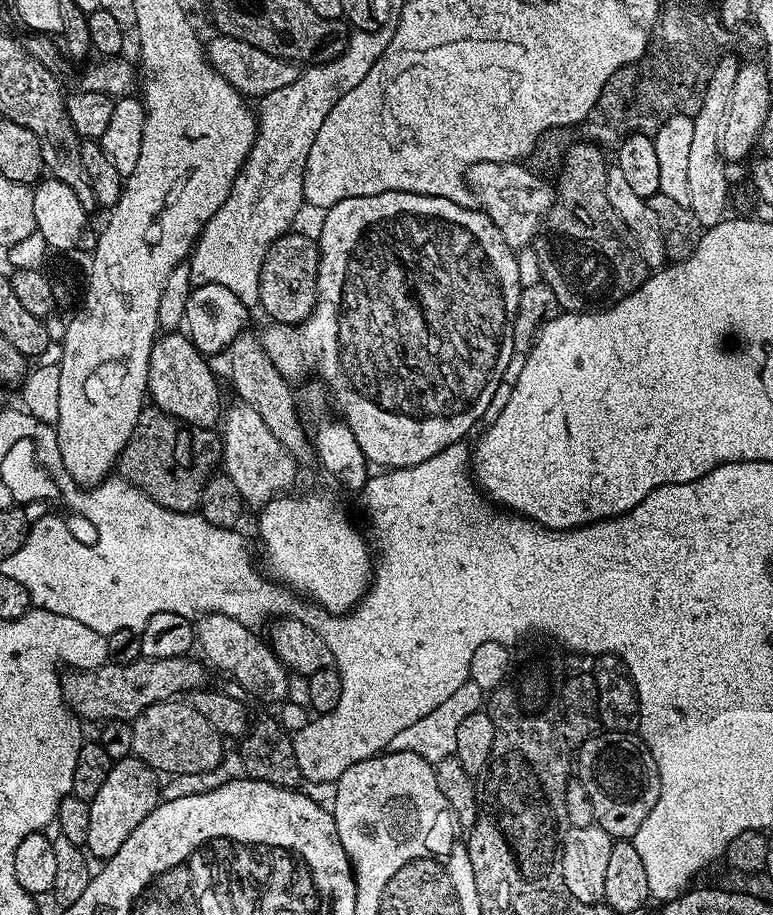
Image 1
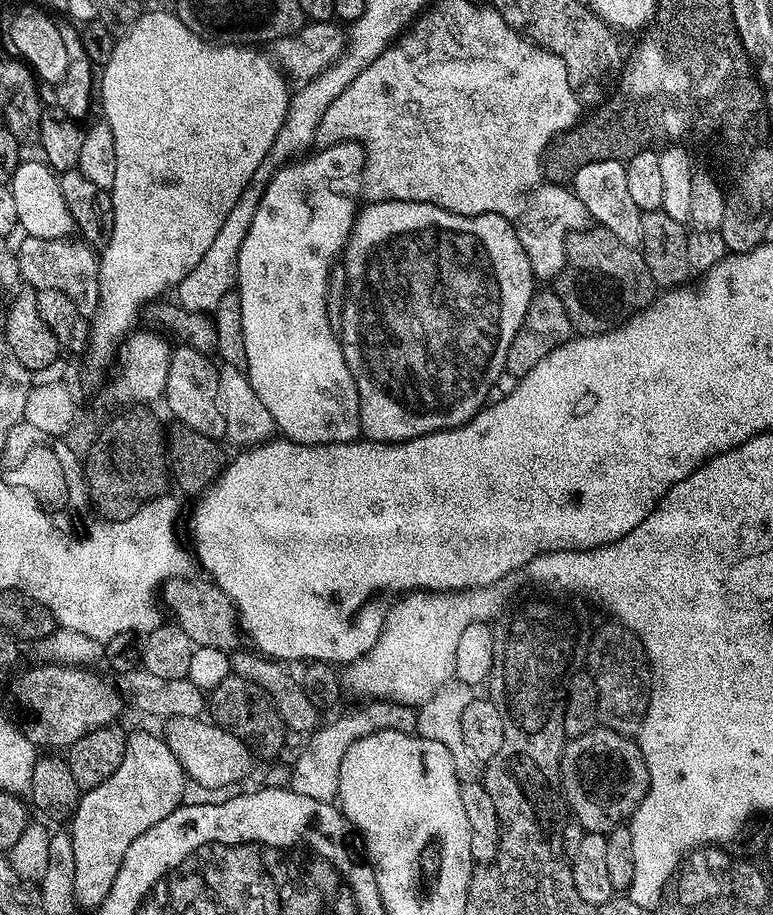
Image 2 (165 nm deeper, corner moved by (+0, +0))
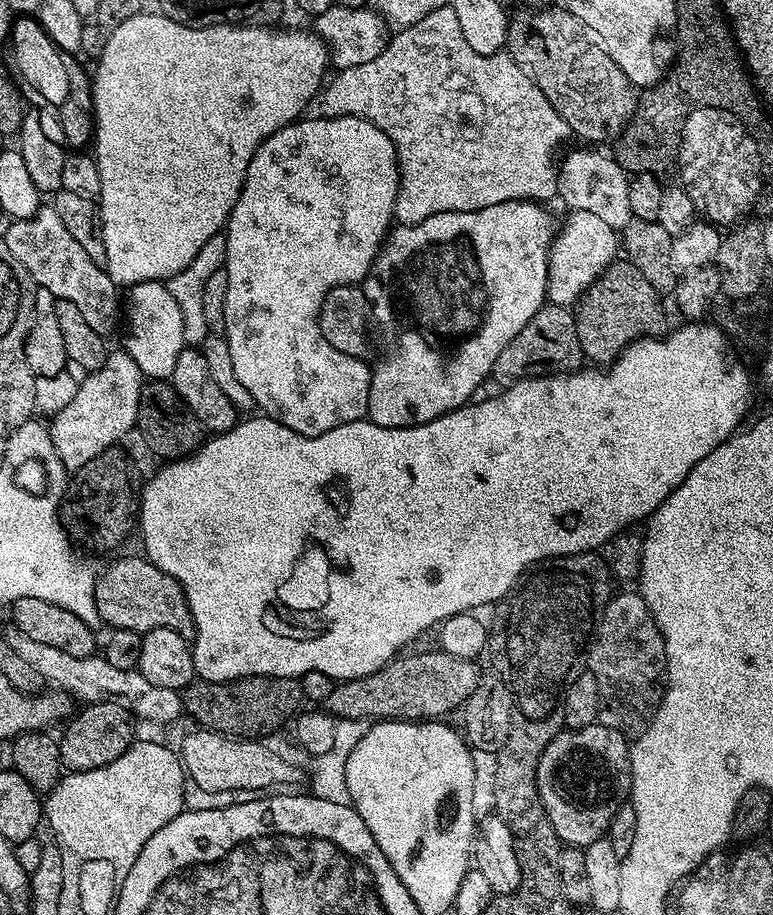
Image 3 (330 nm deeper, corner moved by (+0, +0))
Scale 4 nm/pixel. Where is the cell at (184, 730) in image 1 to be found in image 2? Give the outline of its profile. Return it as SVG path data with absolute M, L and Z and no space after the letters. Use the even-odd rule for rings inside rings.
M174 716L165 724L168 725L162 729L163 738L170 746L174 758L178 758L185 777L193 784L239 785L239 780L247 774L248 767L254 763L254 757L248 747L238 738L234 738L234 734L230 734L225 728L218 727L211 719L199 716L190 718Z

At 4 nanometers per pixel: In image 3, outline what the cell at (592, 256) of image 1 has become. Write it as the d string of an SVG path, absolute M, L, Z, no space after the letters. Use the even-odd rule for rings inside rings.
M624 258L609 264L603 274L585 290L574 308L578 342L585 357L593 365L607 366L635 340L663 337L670 325L664 317L660 300L661 293L656 292L650 282L646 282L638 266L629 264Z

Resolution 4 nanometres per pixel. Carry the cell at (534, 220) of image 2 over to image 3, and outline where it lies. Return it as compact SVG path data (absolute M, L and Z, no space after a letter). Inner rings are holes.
M572 210L567 213L564 225L548 249L548 294L549 304L572 306L579 301L593 282L603 274L605 268L618 256L617 229L606 226L602 218L586 214L586 210Z

